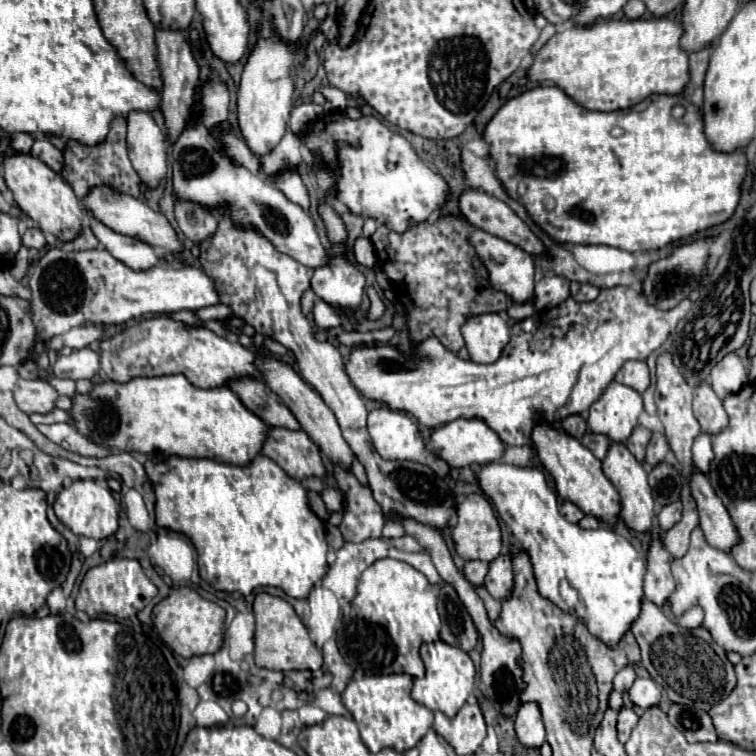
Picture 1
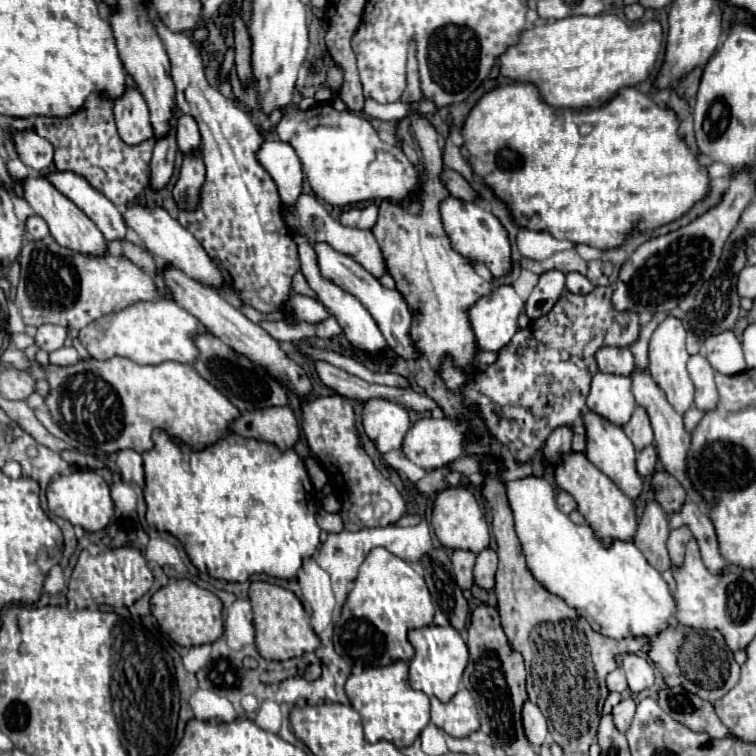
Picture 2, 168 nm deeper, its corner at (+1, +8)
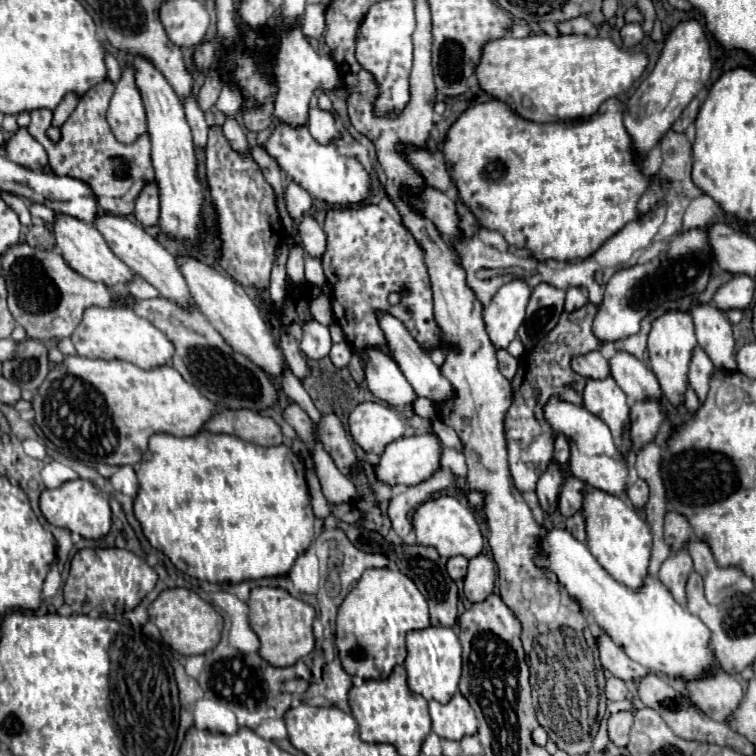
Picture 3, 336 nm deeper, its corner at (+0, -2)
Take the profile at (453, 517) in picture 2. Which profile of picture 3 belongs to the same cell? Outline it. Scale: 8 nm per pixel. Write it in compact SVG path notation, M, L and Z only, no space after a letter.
M440 496L436 500L428 500L422 506L416 508L414 518L414 534L416 540L422 546L434 546L442 558L452 558L452 556L464 556L464 558L476 558L482 552L482 534L480 534L480 526L472 514L470 508L466 508L464 504L460 504L456 498L452 496Z

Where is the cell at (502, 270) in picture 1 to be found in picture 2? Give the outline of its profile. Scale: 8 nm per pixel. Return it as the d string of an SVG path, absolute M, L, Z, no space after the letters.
M449 196L441 202L441 218L445 232L459 254L463 254L467 260L473 256L479 258L481 262L485 262L485 266L491 270L493 276L503 276L511 272L511 244L507 232L501 226L501 222L483 204L465 202L455 196Z

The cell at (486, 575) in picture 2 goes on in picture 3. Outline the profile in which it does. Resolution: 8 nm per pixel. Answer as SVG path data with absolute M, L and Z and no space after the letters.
M480 554L470 560L468 574L464 578L464 594L470 602L482 602L486 596L492 594L494 590L494 580L496 580L496 570L494 562Z

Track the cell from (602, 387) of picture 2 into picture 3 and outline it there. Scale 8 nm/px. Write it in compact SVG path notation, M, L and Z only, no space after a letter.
M612 378L588 380L584 388L584 408L610 426L616 444L622 442L630 420L630 406L624 390Z

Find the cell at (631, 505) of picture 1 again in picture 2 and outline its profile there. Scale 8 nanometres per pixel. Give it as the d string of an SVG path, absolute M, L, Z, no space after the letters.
M587 412L583 416L583 424L585 424L585 456L589 462L593 462L605 476L609 476L621 492L625 492L629 498L637 498L643 486L643 480L639 478L637 470L635 470L635 448L631 446L631 440L625 436L623 428L609 422L607 418L603 418L601 414L595 412Z

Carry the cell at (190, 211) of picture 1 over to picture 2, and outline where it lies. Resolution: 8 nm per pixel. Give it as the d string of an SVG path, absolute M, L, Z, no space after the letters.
M197 148L185 154L179 180L173 188L175 202L181 210L195 210L199 206L199 192L201 192L203 178L205 178L205 164L203 164L201 150Z

